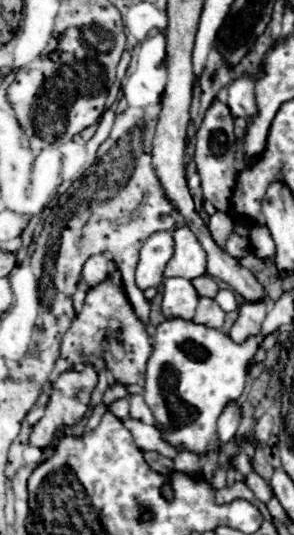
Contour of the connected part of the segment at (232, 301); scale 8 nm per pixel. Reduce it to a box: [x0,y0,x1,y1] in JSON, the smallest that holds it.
[214,289,238,313]

